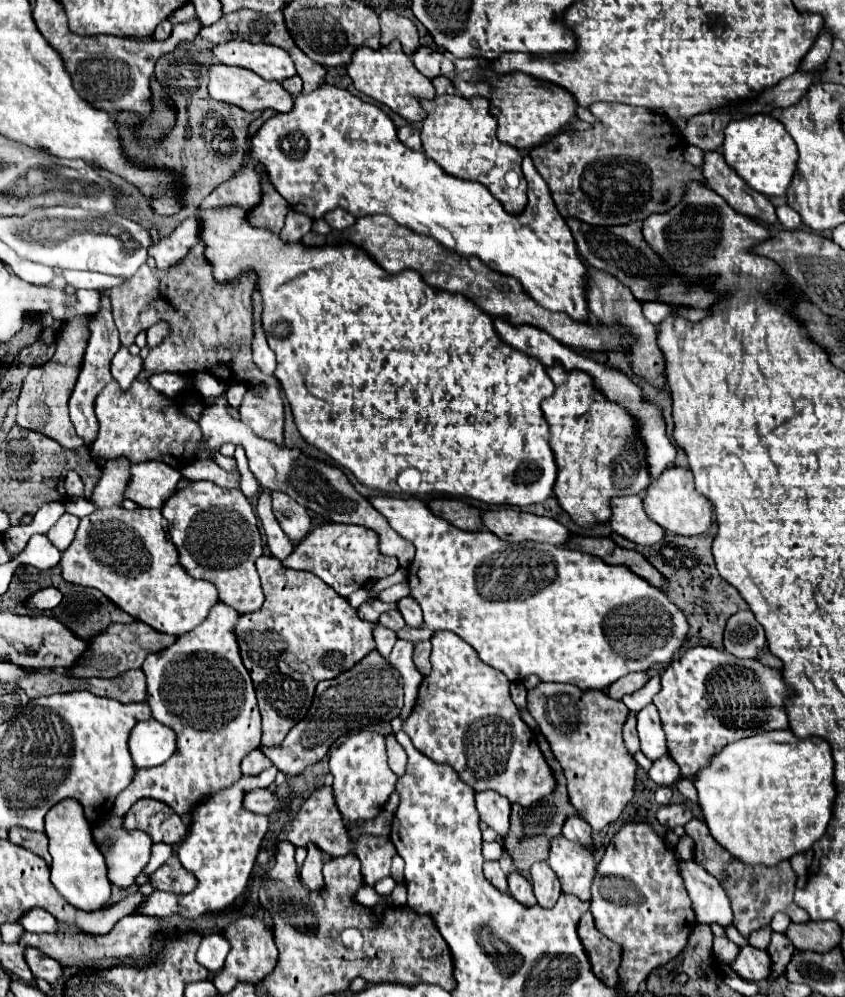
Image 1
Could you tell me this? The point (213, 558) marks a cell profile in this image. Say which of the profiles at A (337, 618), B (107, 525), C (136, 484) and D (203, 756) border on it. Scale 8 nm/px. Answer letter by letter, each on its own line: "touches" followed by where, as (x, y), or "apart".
A: touches (261, 588)
B: touches (181, 564)
C: touches (166, 500)
D: touches (230, 606)

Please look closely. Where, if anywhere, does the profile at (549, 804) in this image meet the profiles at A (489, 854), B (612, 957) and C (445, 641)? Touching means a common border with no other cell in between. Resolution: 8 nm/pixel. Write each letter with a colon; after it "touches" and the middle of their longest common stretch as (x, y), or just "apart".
A: touches (504, 846)
B: apart
C: touches (549, 768)

